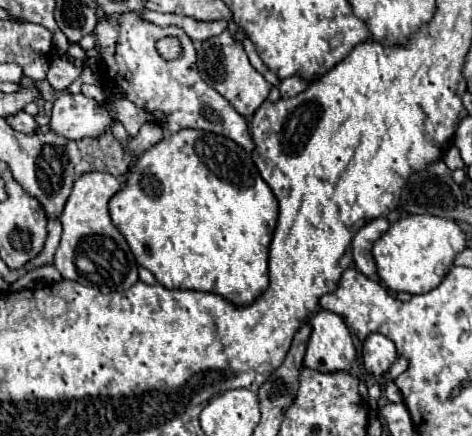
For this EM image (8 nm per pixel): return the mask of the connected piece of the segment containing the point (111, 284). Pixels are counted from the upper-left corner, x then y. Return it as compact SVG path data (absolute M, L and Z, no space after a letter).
M108 172L82 174L62 212L62 240L54 256L54 266L66 280L98 288L104 294L128 290L138 280L138 264L118 228L108 214L108 200L120 190L118 178Z

